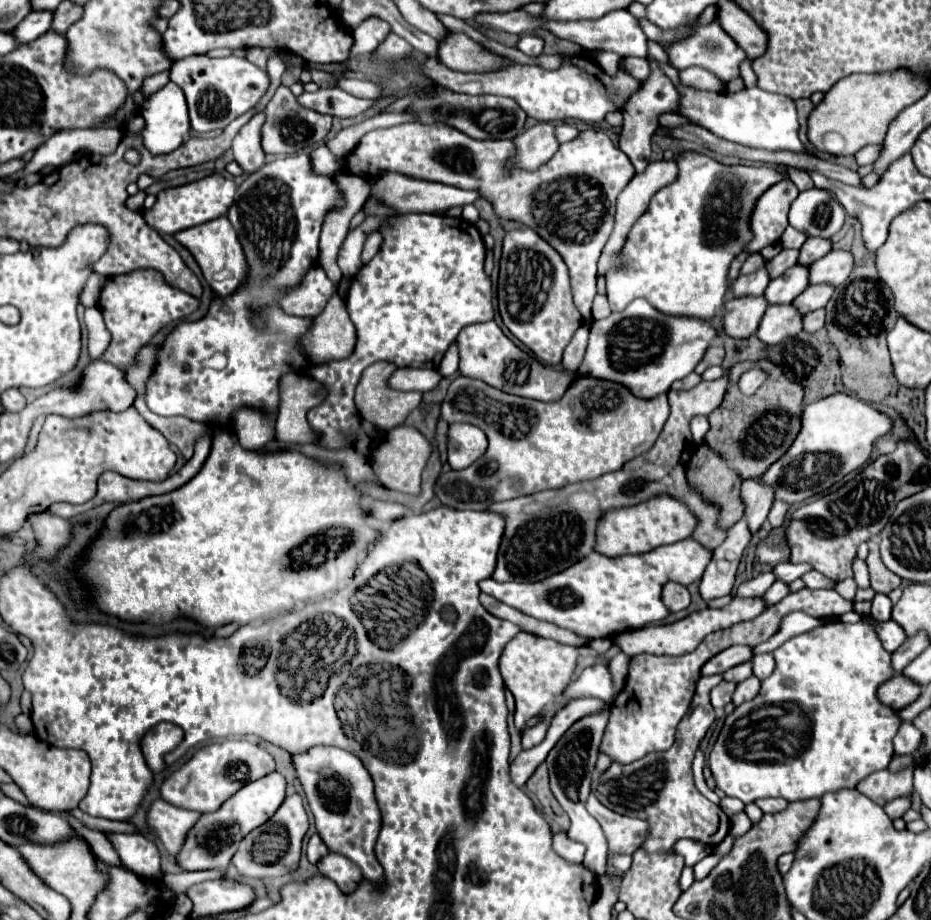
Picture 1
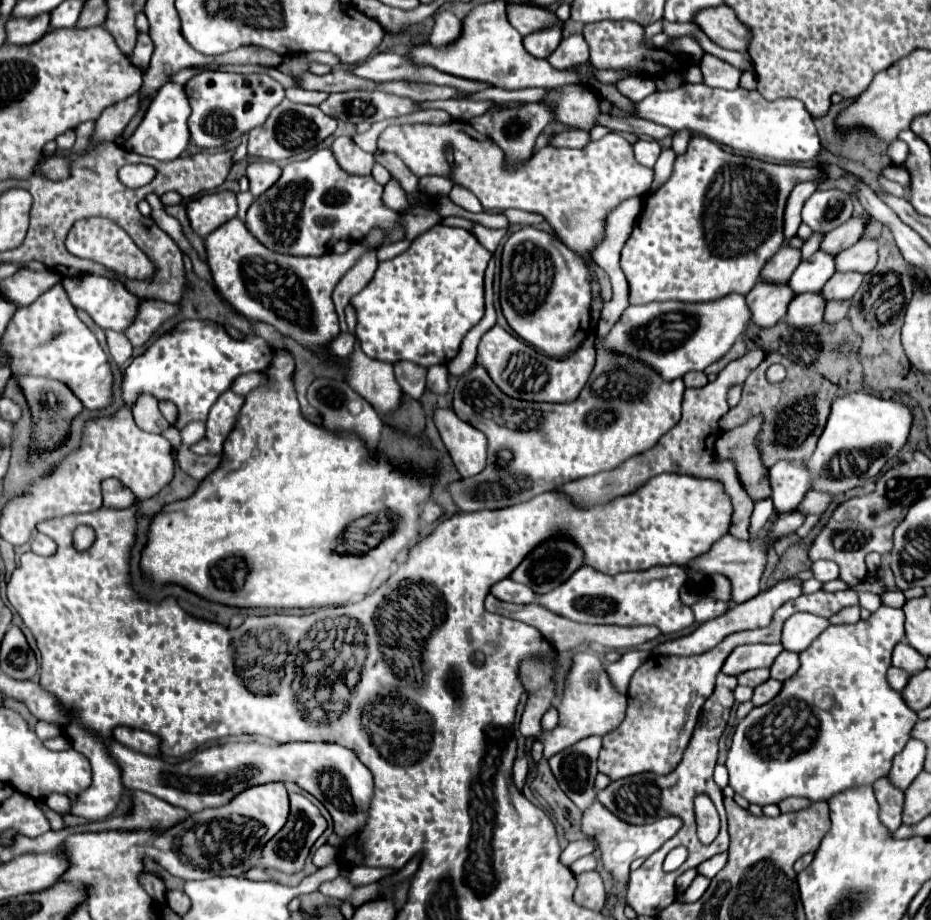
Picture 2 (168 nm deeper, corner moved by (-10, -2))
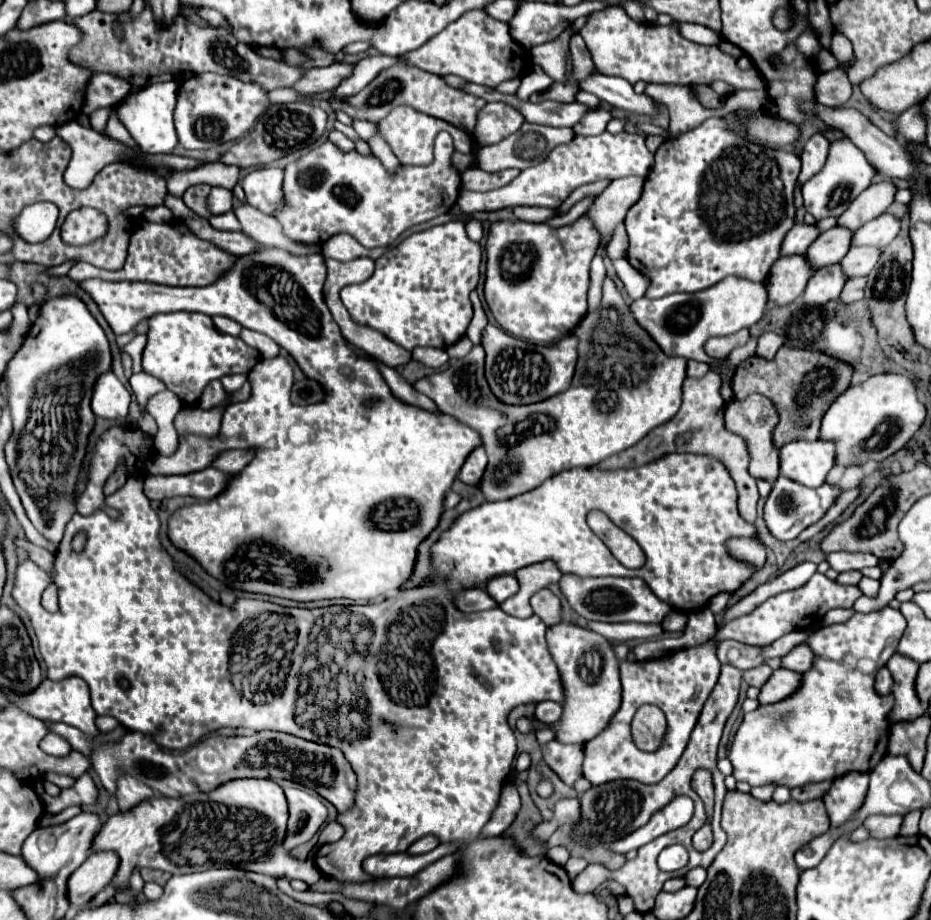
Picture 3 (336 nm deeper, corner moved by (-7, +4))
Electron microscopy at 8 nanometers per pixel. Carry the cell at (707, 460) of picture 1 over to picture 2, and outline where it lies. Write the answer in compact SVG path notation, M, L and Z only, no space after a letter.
M751 418L747 424L723 432L715 444L717 460L735 462L741 486L749 496L753 496L753 502L771 496L769 474L767 468L763 468L759 452L755 448L755 436L759 428L761 428L761 418Z

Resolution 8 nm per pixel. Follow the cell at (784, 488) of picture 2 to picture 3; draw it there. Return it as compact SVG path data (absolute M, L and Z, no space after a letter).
M792 440L780 448L780 474L808 488L822 486L834 464L834 442L830 440Z

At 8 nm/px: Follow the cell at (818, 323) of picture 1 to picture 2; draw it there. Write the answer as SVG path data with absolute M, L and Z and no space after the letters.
M835 300L835 302L827 302L825 314L823 314L823 322L827 322L827 324L839 322L841 318L847 316L849 306L851 306L851 300L843 300L843 302L837 302L837 300Z

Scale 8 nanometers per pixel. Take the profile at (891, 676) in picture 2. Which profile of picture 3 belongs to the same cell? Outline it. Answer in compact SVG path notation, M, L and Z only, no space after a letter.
M880 668L876 672L876 682L874 682L874 690L878 692L878 696L888 696L892 690L892 676L888 672L888 668Z

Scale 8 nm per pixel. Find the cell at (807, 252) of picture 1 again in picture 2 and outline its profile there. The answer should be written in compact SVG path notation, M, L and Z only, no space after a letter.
M849 218L849 222L845 222L843 226L835 228L833 232L825 234L823 236L823 242L821 242L821 250L825 250L827 254L839 254L841 250L853 246L861 234L863 234L863 226L865 222L859 220L859 218Z

